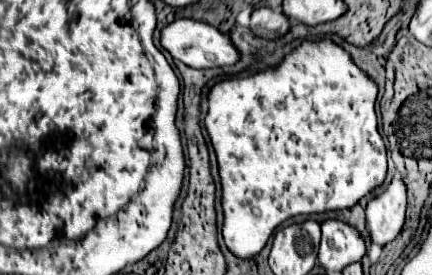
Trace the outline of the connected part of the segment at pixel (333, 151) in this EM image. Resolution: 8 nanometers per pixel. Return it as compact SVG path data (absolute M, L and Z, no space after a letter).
M329 38L321 40L303 40L293 52L285 54L285 58L279 62L277 68L267 68L263 72L257 72L253 76L233 77L217 82L207 96L209 108L205 116L205 128L209 132L213 150L217 154L219 164L219 178L221 178L221 212L223 212L223 240L225 246L237 256L237 258L253 258L259 254L269 236L275 232L277 226L281 226L285 220L295 216L311 216L311 214L323 214L331 210L345 210L353 208L363 196L367 196L371 190L379 188L387 174L387 156L385 156L385 144L377 130L377 114L373 100L365 98L377 98L377 84L351 60L349 52L343 50L339 44L335 44Z

